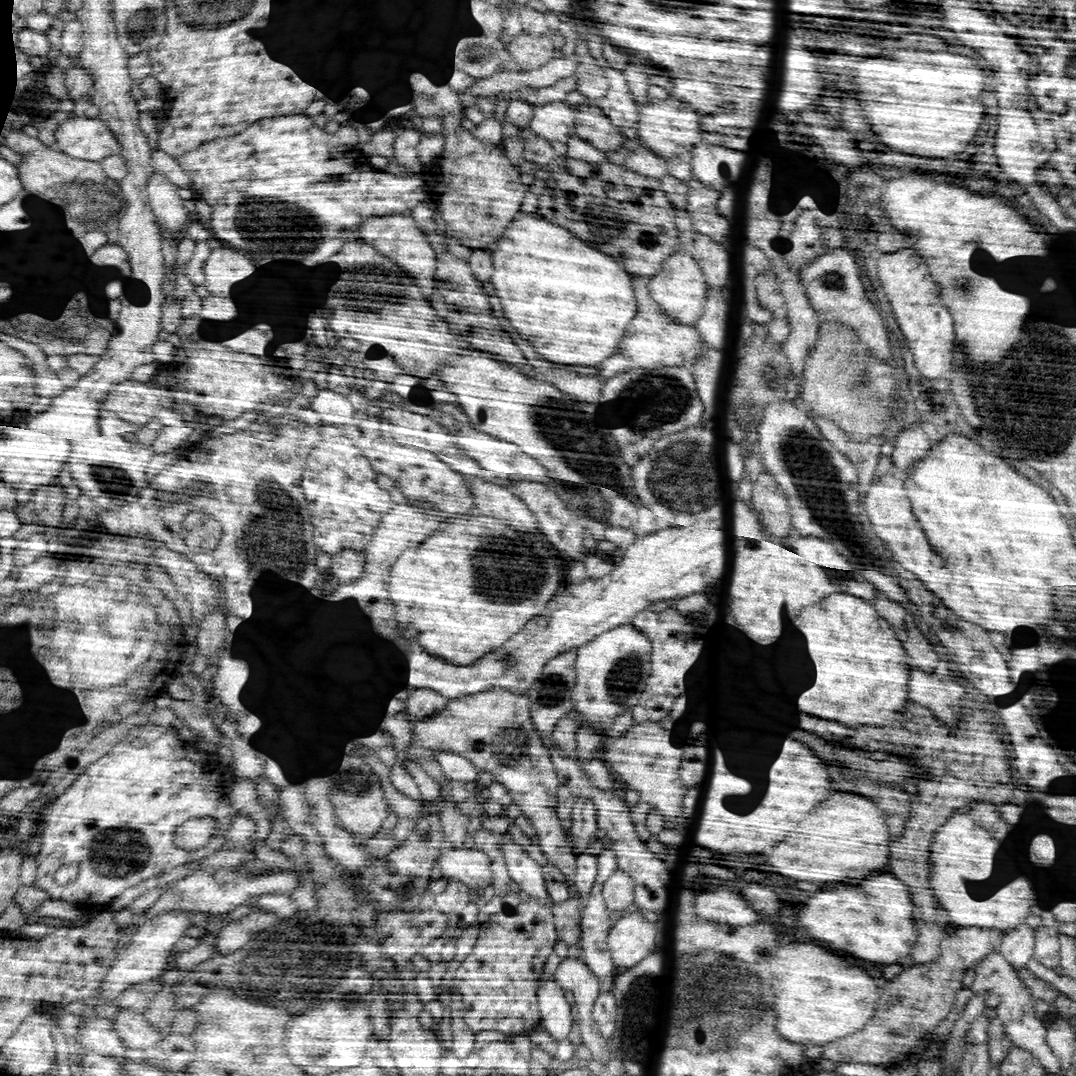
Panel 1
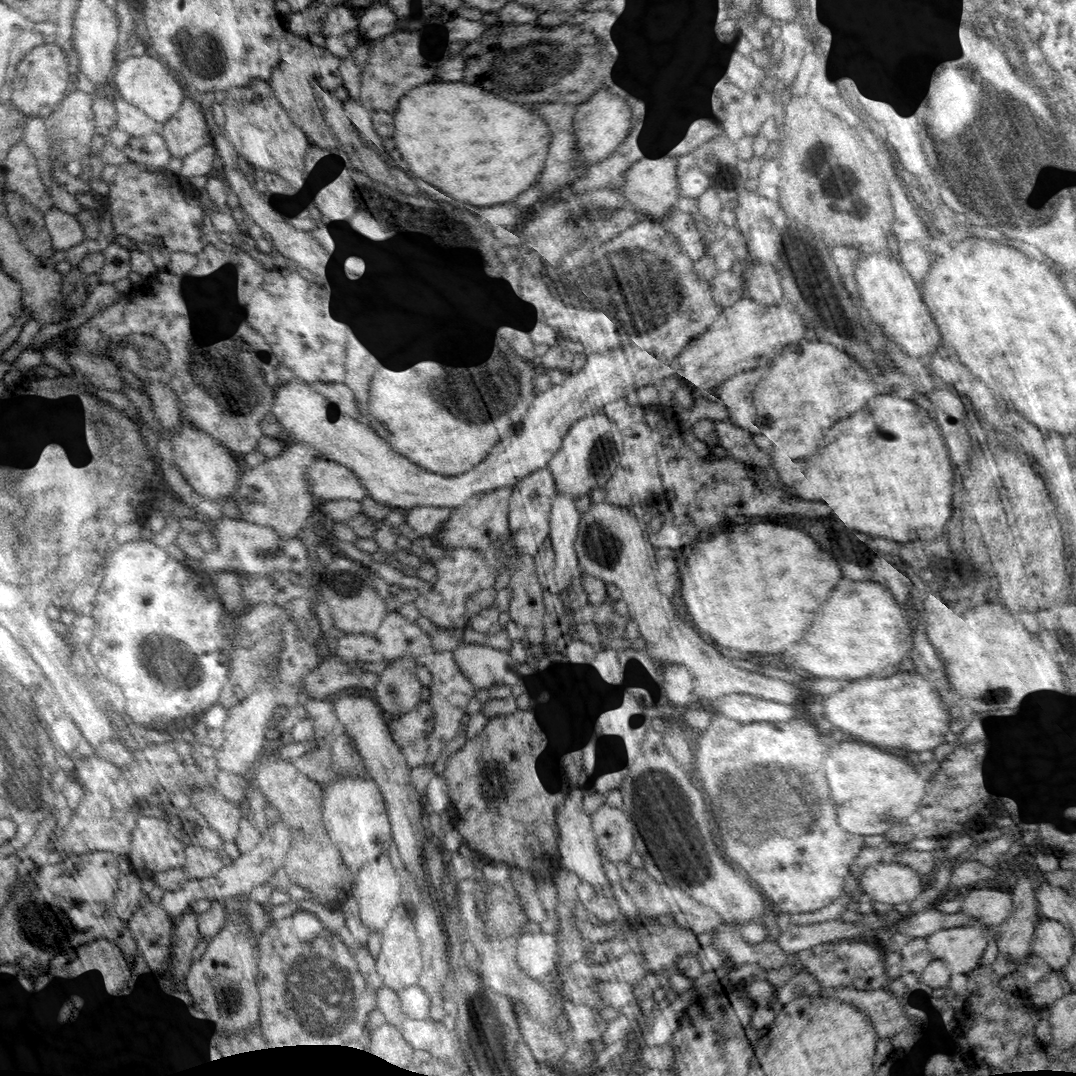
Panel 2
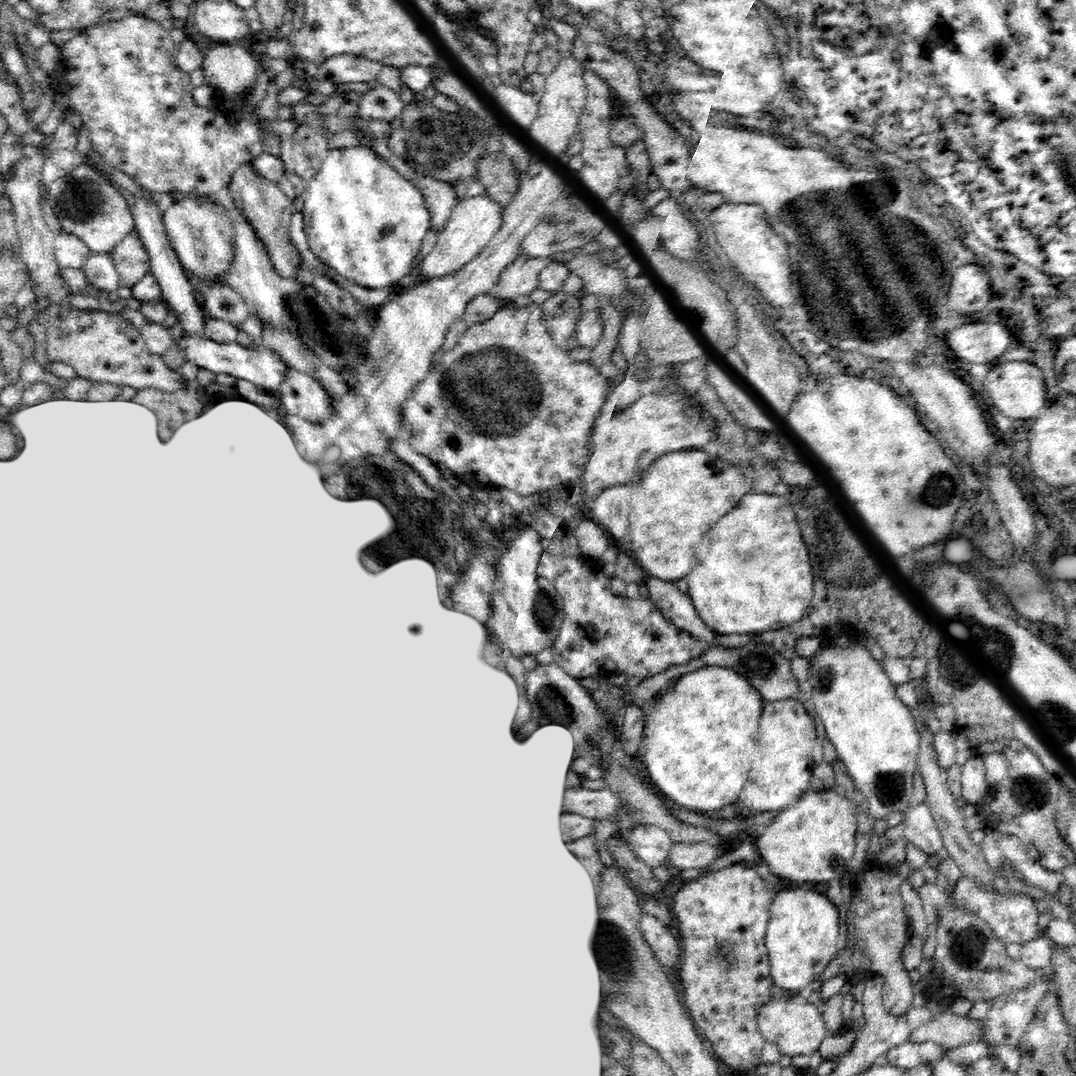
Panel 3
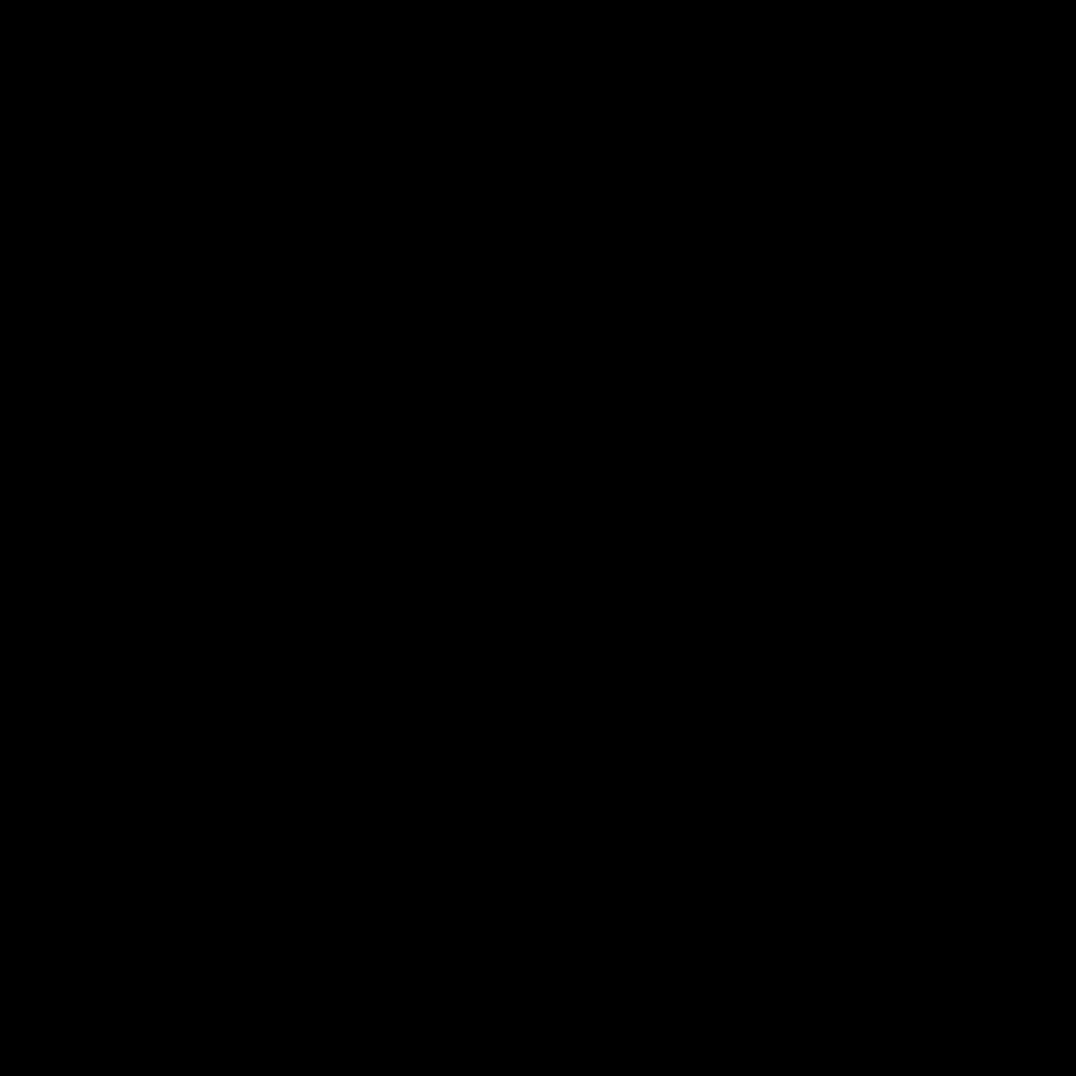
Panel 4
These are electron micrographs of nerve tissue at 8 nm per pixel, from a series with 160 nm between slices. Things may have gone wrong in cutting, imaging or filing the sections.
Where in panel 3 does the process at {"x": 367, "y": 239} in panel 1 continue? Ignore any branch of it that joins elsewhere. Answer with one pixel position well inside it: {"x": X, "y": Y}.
{"x": 262, "y": 201}

